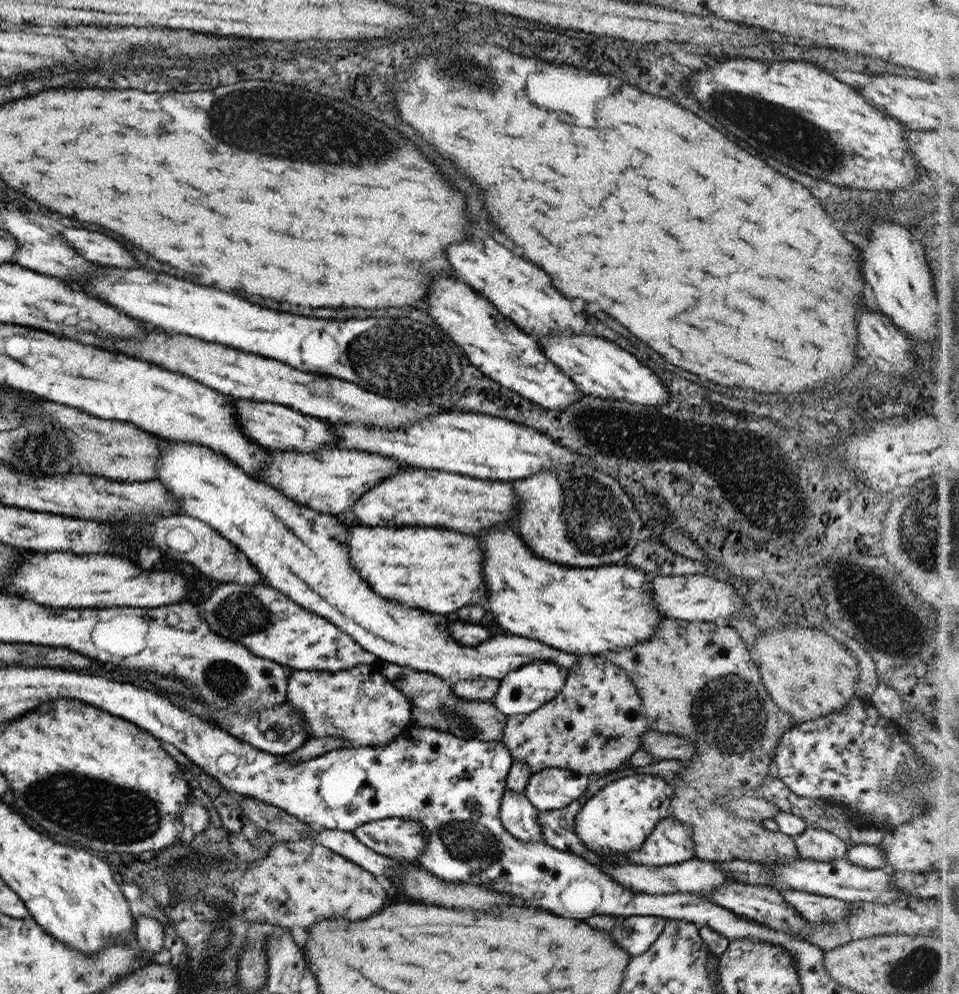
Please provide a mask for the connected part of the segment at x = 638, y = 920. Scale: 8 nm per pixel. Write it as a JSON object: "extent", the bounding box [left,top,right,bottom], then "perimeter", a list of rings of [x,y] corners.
{"extent":[608,916,665,955],"perimeter":[[[658,916],[622,917],[608,934],[625,952],[637,955],[659,936],[665,921]]]}

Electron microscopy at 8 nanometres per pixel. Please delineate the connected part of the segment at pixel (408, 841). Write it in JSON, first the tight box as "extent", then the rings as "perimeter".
{"extent":[351,818,429,862],"perimeter":[[[384,818],[366,822],[354,828],[351,834],[373,852],[391,860],[406,860],[406,862],[417,862],[418,856],[424,851],[425,845],[429,844],[422,826],[406,818]]]}

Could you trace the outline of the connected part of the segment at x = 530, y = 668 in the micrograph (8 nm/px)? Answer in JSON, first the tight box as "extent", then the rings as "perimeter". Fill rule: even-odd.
{"extent":[491,660,567,717],"perimeter":[[[548,660],[527,662],[526,665],[505,674],[499,681],[491,702],[506,717],[513,714],[530,714],[542,704],[549,702],[561,690],[567,673],[562,666]]]}

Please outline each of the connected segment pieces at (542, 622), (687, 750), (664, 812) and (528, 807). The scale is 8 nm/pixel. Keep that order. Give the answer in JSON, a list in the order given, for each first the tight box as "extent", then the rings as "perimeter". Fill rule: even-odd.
[{"extent":[475,523,664,655],"perimeter":[[[503,523],[503,525],[489,527],[488,530],[484,530],[484,532],[481,533],[481,536],[479,536],[479,534],[475,535],[475,538],[481,540],[481,550],[483,550],[482,581],[488,590],[487,596],[483,600],[483,602],[485,602],[483,606],[487,611],[490,610],[491,616],[495,618],[499,627],[508,635],[537,640],[547,646],[552,646],[557,650],[562,650],[569,654],[599,655],[601,653],[611,652],[611,650],[623,648],[624,646],[633,646],[634,644],[638,644],[638,642],[650,640],[651,637],[653,637],[653,633],[655,633],[655,629],[657,629],[657,623],[664,618],[661,612],[659,612],[659,609],[654,605],[652,590],[648,589],[647,575],[635,567],[620,563],[593,568],[571,568],[555,565],[555,563],[549,563],[549,561],[543,561],[543,559],[537,559],[537,557],[533,557],[533,553],[525,547],[519,533],[511,529],[511,525],[505,525],[505,523]]]},{"extent":[639,729,696,761],"perimeter":[[[650,729],[642,734],[639,749],[648,752],[653,760],[683,761],[696,753],[691,739]]]},{"extent":[574,774,672,856],"perimeter":[[[637,774],[618,778],[581,805],[574,816],[574,831],[581,844],[599,856],[628,854],[637,850],[655,823],[669,814],[672,795],[670,784],[657,777]]]},{"extent":[499,787,542,841],"perimeter":[[[504,787],[499,801],[499,816],[502,827],[512,837],[522,841],[541,841],[542,836],[536,816],[538,810],[525,798],[524,793],[518,793]]]}]

